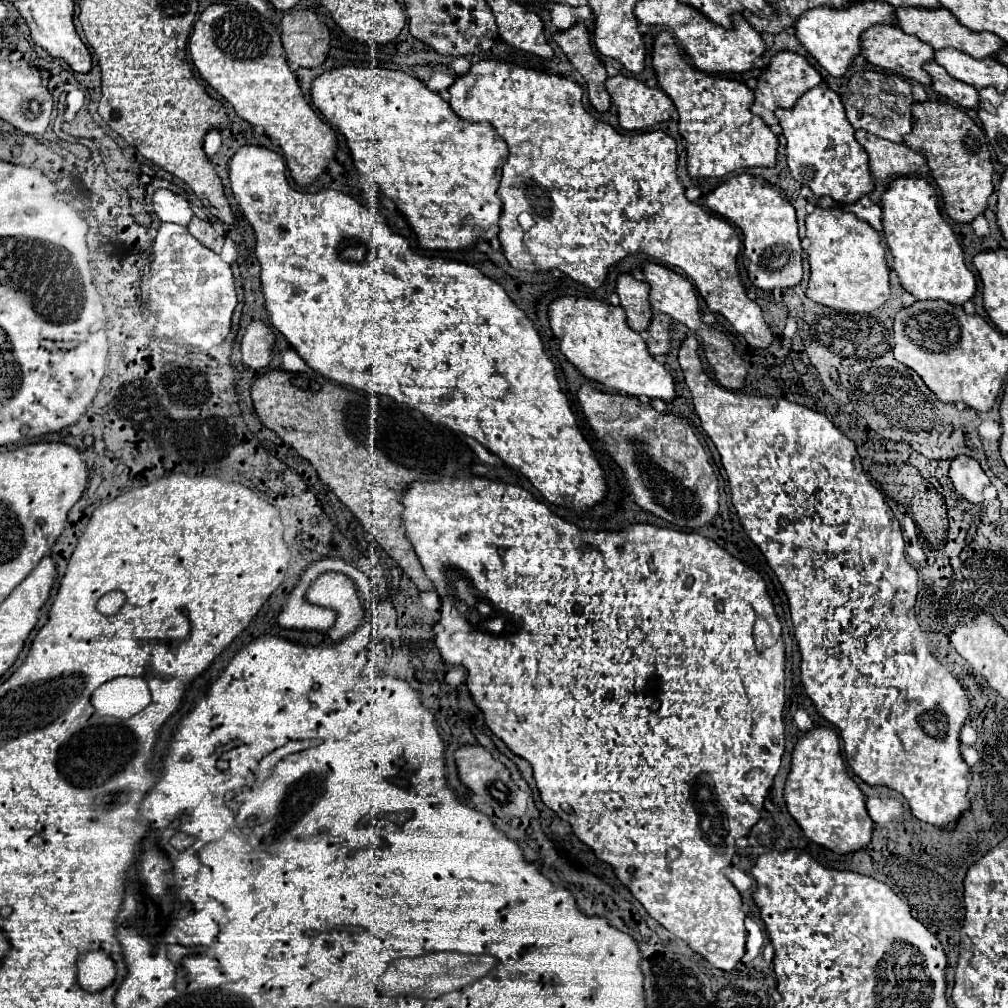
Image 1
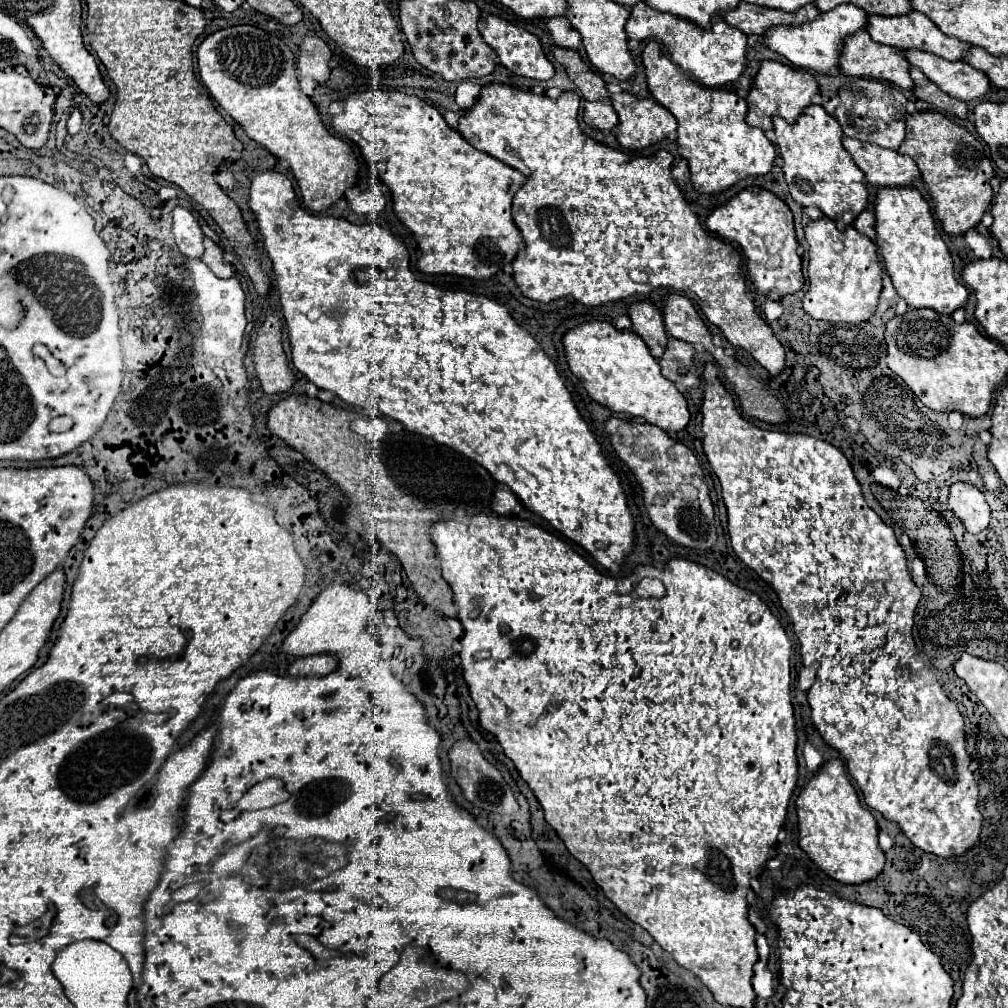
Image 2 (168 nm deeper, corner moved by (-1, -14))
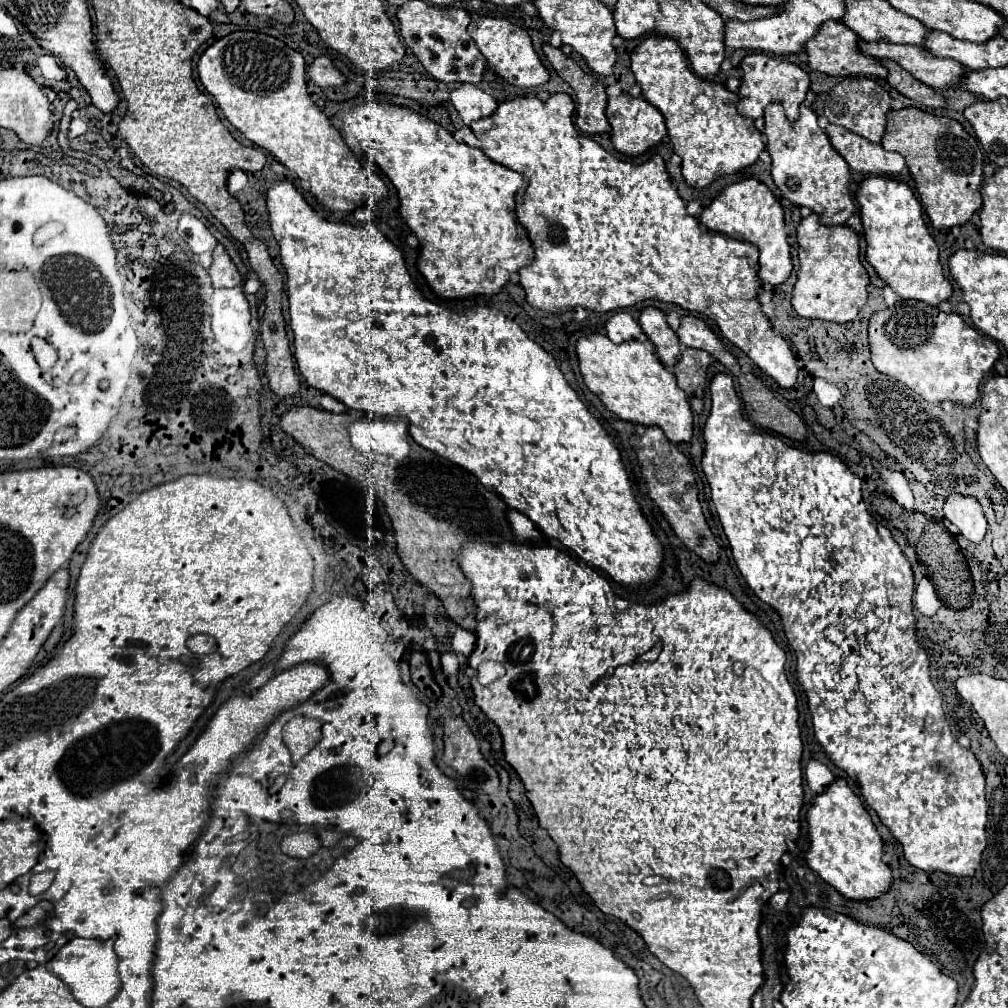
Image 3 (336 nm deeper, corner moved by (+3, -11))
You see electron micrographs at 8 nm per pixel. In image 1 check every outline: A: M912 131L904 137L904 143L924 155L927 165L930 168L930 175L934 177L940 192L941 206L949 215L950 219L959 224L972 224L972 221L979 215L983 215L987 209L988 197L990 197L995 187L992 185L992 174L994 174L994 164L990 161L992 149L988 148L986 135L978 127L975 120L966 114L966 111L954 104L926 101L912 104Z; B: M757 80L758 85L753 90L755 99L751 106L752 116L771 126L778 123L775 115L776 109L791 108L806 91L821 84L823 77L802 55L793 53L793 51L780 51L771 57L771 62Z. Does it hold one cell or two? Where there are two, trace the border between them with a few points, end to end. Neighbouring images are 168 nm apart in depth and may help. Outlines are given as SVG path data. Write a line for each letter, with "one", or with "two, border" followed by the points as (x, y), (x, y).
A: one
B: one

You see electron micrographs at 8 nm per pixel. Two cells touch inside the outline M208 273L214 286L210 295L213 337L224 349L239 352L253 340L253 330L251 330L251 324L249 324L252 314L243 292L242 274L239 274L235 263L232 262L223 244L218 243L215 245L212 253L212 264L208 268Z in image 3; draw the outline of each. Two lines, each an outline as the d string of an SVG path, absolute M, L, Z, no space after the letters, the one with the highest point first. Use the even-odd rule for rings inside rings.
M223 244L215 245L212 253L212 264L208 268L208 273L214 289L234 288L242 285L242 274L239 274Z
M242 285L213 289L210 295L211 328L215 341L226 350L239 352L253 340L250 305Z

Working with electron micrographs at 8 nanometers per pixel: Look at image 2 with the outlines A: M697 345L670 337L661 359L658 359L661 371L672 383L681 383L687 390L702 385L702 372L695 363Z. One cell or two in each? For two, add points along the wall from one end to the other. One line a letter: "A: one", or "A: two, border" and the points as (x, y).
A: one

